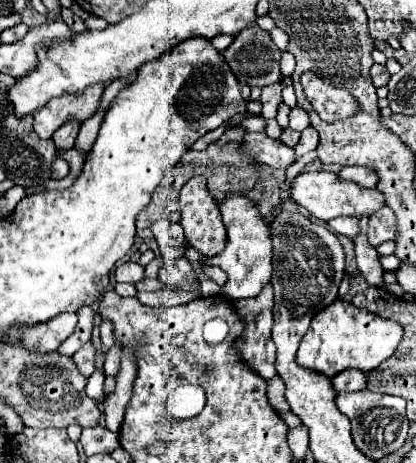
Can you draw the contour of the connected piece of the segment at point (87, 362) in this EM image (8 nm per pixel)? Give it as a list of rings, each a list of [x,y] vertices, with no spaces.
[[[85,343],[75,355],[73,355],[73,363],[77,365],[77,369],[81,369],[83,377],[89,377],[95,371],[95,347],[93,343]]]

